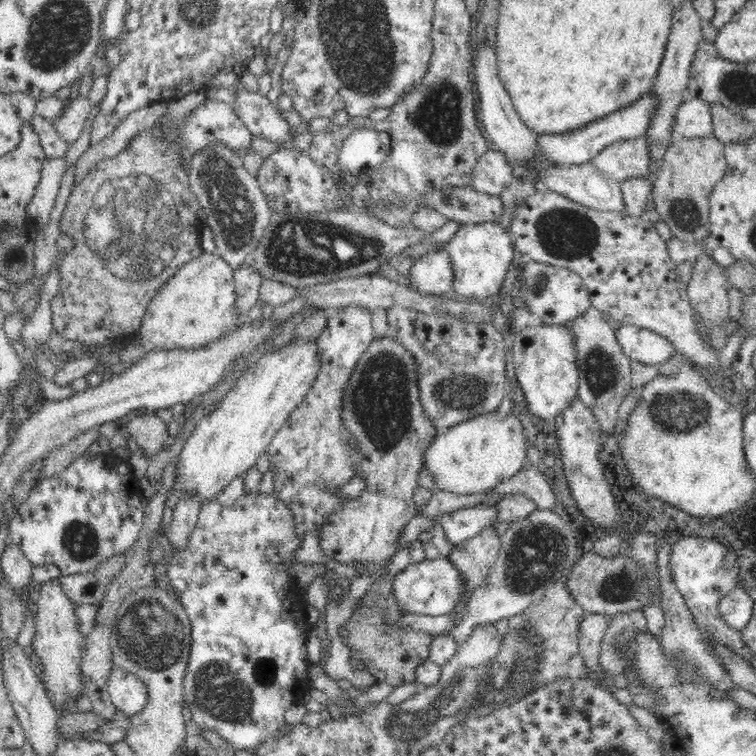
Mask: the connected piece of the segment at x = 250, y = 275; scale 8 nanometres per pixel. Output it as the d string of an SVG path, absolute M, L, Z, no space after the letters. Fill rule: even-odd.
M246 264L237 268L233 276L238 315L247 316L247 313L259 302L259 291L264 278L255 268Z

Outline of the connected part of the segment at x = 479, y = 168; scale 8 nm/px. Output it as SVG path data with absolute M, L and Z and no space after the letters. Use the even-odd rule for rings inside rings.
M491 146L474 165L469 188L500 196L514 180L513 167L506 155Z

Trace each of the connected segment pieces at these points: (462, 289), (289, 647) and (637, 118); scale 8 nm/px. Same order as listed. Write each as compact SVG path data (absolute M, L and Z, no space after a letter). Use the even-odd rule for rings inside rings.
M499 221L463 223L445 246L453 268L454 290L461 297L476 299L496 298L500 294L508 266L512 262L514 242L510 230L505 230Z
M250 493L242 495L234 505L224 506L217 499L206 500L199 510L196 526L188 538L188 546L180 552L174 552L170 558L170 567L167 575L171 580L171 585L178 593L178 598L190 619L191 633L189 640L189 661L186 667L183 689L185 700L188 703L192 720L203 730L215 730L220 736L223 736L236 750L255 750L267 738L270 738L282 725L286 724L284 712L294 703L304 702L310 689L308 672L312 663L308 660L308 651L306 643L308 631L306 630L306 619L304 619L304 632L298 628L297 616L282 616L295 612L292 606L296 604L290 600L296 596L296 583L292 578L286 575L286 570L291 564L296 564L293 554L295 550L301 547L302 539L298 538L293 525L293 514L290 509L273 494Z
M650 91L634 104L590 122L586 126L582 126L582 128L576 128L562 134L542 134L537 140L539 156L547 164L553 164L553 166L570 166L570 164L591 162L592 158L610 143L644 135L653 117L654 107L655 95L651 94Z

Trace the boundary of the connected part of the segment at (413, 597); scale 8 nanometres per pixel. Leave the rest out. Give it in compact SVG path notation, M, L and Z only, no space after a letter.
M445 558L411 562L402 572L395 574L391 593L398 603L401 612L408 614L426 614L430 616L449 614L460 602L465 591L465 582L461 579L458 569Z

